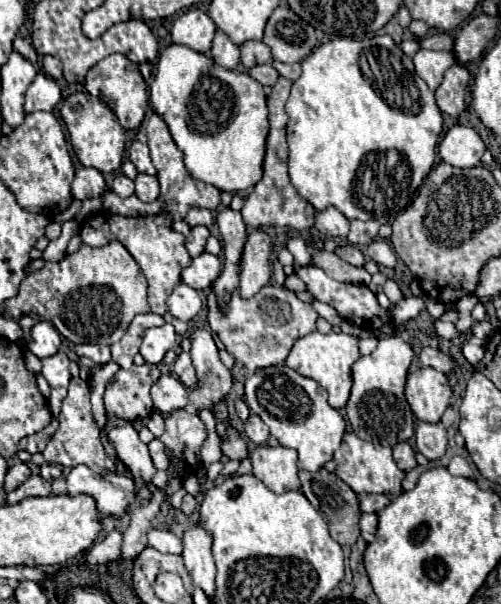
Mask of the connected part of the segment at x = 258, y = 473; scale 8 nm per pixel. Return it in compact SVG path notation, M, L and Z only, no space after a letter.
M258 446L252 454L252 474L262 480L272 492L282 494L288 490L300 490L296 454L290 448Z

